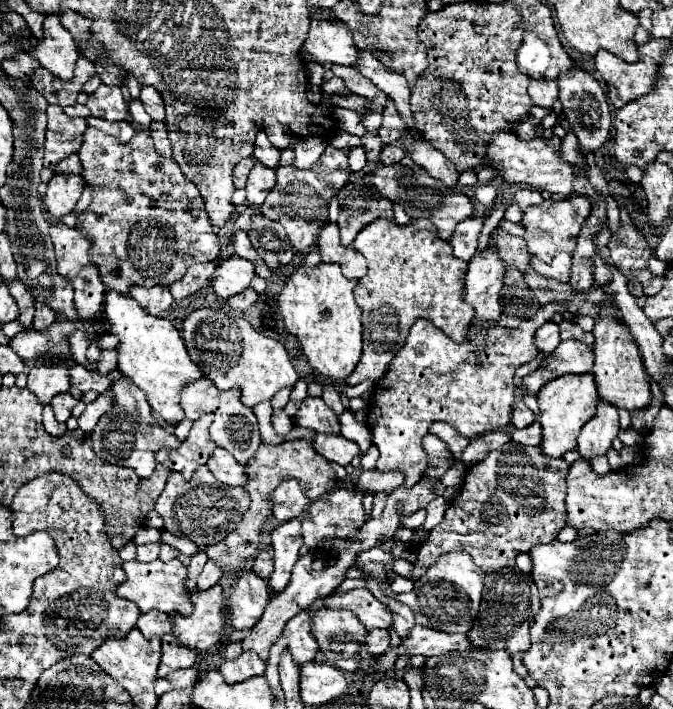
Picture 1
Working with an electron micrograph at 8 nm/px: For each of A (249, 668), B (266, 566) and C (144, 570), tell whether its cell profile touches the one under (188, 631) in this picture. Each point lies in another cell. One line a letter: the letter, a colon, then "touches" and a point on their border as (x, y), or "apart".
A: apart
B: apart
C: touches (191, 608)

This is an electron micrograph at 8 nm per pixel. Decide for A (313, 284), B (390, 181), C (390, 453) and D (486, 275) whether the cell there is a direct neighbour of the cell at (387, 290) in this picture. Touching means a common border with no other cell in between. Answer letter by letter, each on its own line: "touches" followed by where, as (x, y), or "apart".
A: touches (361, 329)
B: touches (433, 226)
C: touches (407, 337)
D: touches (463, 295)

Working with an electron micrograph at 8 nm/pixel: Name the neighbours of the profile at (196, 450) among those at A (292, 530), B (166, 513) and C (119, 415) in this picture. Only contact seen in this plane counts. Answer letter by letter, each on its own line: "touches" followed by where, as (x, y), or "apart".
A: apart
B: touches (181, 474)
C: touches (167, 448)

